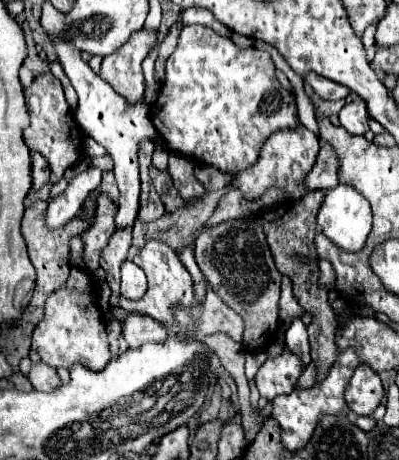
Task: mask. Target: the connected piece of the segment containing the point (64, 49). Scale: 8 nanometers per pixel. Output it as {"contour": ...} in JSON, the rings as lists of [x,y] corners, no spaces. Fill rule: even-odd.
{"contour":[[[53,39],[53,45],[59,55],[59,63],[79,97],[79,105],[75,111],[75,119],[77,119],[79,127],[83,129],[83,133],[87,133],[99,145],[103,145],[115,161],[113,173],[115,173],[115,179],[117,179],[117,185],[121,191],[115,225],[117,225],[117,229],[133,225],[137,211],[139,211],[141,192],[138,162],[139,143],[145,139],[155,139],[155,135],[157,135],[153,123],[149,121],[149,103],[145,99],[141,99],[137,103],[129,103],[125,97],[121,97],[109,83],[105,83],[99,75],[95,75],[91,71],[91,67],[81,59],[81,53],[77,49],[73,49],[67,41]]]}

